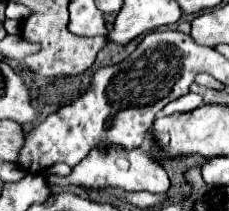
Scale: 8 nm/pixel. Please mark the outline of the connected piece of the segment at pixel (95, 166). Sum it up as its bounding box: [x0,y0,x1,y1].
[48,146,170,194]

